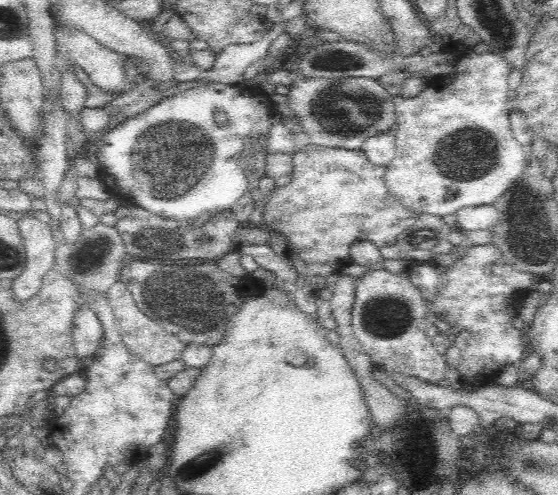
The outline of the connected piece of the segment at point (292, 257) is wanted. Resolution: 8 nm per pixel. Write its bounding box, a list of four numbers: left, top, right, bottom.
[261,143,418,288]

